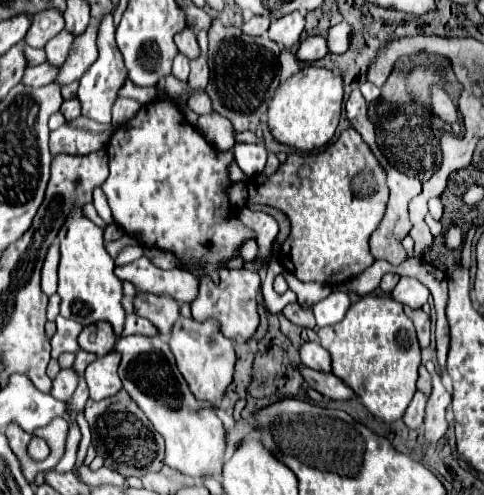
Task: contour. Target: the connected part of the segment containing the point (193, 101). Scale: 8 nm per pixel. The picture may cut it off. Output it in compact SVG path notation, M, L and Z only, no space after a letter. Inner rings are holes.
M194 91L194 95L188 99L188 105L192 111L196 111L198 115L206 115L212 111L212 101L210 97L206 95L206 91Z

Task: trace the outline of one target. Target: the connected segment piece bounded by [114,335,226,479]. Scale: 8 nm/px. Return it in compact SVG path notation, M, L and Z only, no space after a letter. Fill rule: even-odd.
M130 335L120 337L118 343L114 345L114 351L122 355L118 367L122 387L128 391L132 401L136 401L136 405L144 411L154 429L166 441L164 463L196 479L202 475L218 477L222 471L224 449L226 449L224 425L208 403L200 403L194 399L174 363L174 355L168 343L160 335L156 337Z

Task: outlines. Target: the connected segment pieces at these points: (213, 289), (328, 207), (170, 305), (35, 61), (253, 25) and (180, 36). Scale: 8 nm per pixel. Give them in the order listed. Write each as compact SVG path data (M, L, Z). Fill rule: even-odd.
M222 269L220 271L220 285L214 285L210 279L202 279L200 283L200 293L192 303L192 317L196 321L206 321L206 319L214 319L220 325L220 331L224 333L224 337L228 339L236 339L242 337L244 341L248 341L260 325L260 317L258 317L258 297L260 291L260 275L248 269Z
M348 127L346 131L340 133L340 137L334 143L330 143L320 153L288 155L288 159L278 167L274 175L270 177L256 175L248 179L246 187L248 187L250 203L276 207L290 217L292 231L278 251L278 261L286 271L294 273L300 281L304 283L314 281L314 283L324 283L334 287L360 275L366 267L374 263L374 257L370 255L370 249L368 249L368 239L384 217L384 209L388 203L388 185L386 185L384 167L378 163L372 149L364 143L364 139L356 129Z
M138 293L134 299L134 307L136 315L152 321L162 335L170 335L172 325L180 317L180 305L176 305L176 301L172 301L170 297Z
M24 47L24 53L26 53L26 59L28 59L28 65L40 65L46 61L46 51L44 49L32 49L32 47Z
M250 17L244 23L242 31L248 33L248 35L264 35L268 31L268 27L270 27L270 19L268 17Z
M188 27L182 29L180 33L176 33L174 41L176 41L176 47L180 49L180 53L184 53L186 57L194 59L194 57L200 55L200 49L198 49L198 43L196 43L196 35L194 35L192 29L188 29Z

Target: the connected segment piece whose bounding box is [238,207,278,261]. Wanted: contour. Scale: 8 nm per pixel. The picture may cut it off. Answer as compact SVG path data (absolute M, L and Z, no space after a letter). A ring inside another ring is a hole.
M248 207L238 209L238 219L240 219L246 227L254 229L256 235L258 235L256 241L258 241L258 245L260 245L260 255L256 257L255 261L263 260L266 255L270 255L270 245L272 245L272 241L274 241L276 235L278 235L278 223L276 223L276 219L274 219L272 215L268 215L268 213L252 211L252 209L248 209Z

